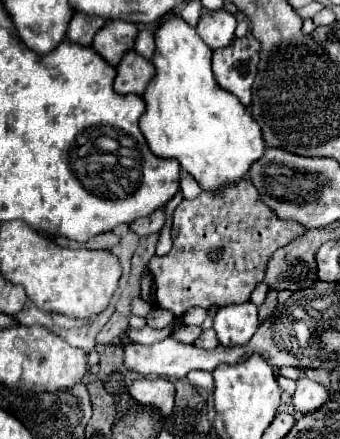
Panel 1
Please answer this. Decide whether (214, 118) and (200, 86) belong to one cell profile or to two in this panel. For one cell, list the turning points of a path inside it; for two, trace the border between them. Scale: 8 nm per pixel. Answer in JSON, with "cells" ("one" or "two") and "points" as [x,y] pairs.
{"cells":"one","points":[[210,121]]}

